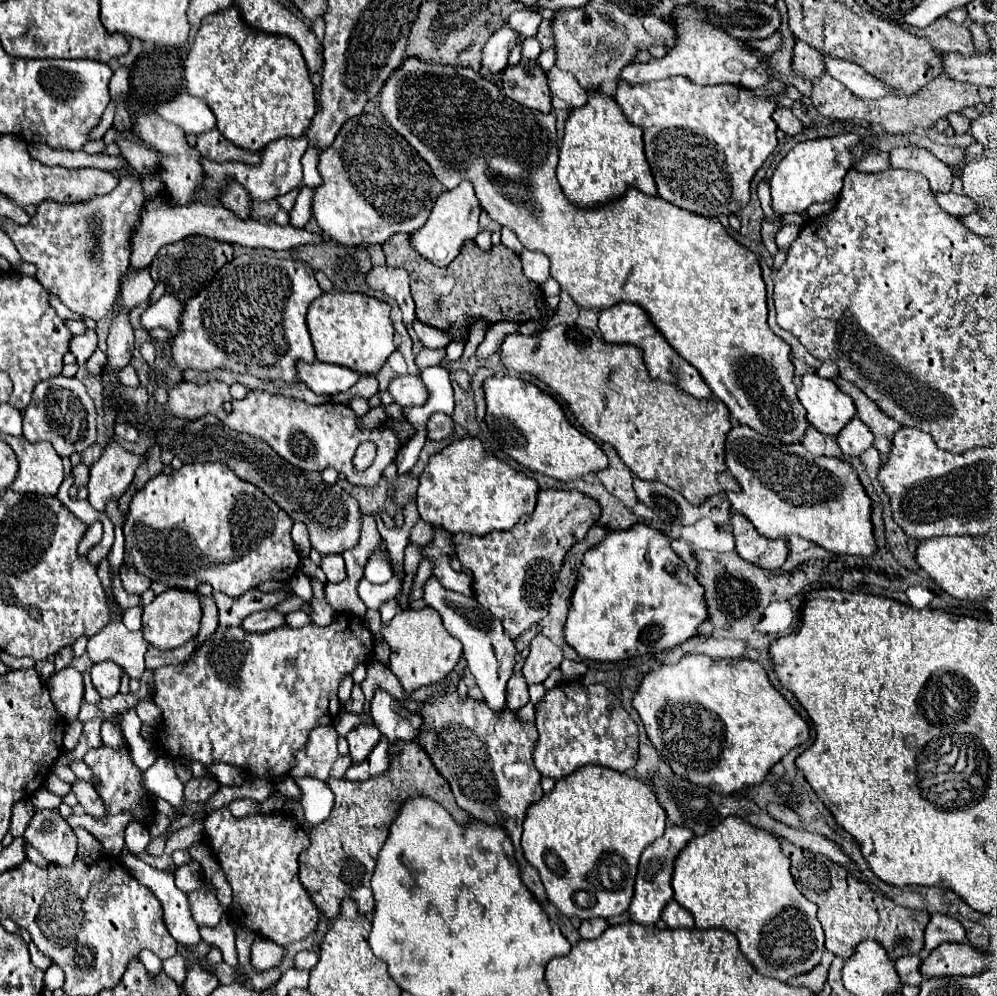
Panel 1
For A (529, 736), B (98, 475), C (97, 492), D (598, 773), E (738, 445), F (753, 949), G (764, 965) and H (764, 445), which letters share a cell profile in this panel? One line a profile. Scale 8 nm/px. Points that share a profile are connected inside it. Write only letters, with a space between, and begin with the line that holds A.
A
B C
D
E H
F G

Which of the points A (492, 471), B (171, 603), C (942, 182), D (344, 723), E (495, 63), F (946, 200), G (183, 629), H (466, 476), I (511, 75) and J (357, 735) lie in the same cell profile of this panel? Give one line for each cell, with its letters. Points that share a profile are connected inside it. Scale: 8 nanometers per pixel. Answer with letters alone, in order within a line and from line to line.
A H
B G
C
D
E
F
I
J

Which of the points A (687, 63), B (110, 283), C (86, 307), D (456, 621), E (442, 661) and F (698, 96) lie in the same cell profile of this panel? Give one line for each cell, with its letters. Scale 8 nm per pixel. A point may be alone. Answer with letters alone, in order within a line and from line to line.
A
B C
D
E
F

